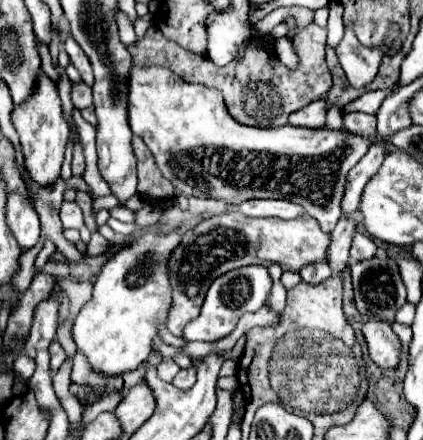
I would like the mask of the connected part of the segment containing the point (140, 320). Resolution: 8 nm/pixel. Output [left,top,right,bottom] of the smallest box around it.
[72,216,208,374]

